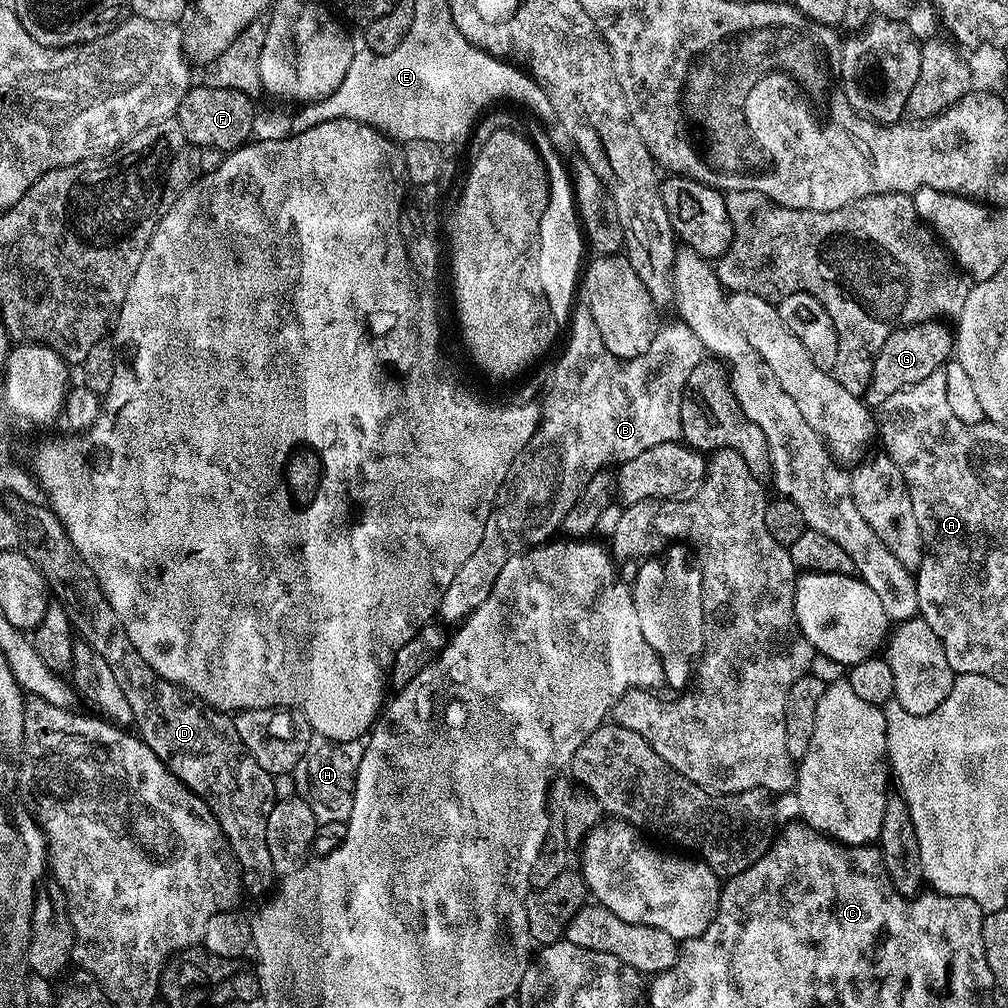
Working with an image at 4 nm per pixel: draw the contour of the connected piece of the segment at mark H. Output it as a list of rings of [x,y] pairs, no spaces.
[[[313,735],[308,741],[306,750],[291,776],[296,783],[296,796],[310,806],[314,818],[320,824],[338,824],[347,821],[356,789],[358,766],[362,762],[365,741],[350,742],[327,740],[325,736]]]

